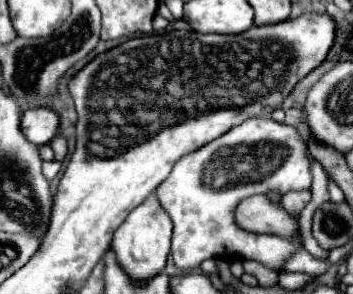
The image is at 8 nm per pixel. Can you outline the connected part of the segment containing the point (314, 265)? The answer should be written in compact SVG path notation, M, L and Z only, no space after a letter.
M298 249L294 257L290 257L290 265L286 265L286 271L296 271L296 273L306 273L306 275L322 275L328 271L328 265L324 261L312 259L312 255L306 249Z

